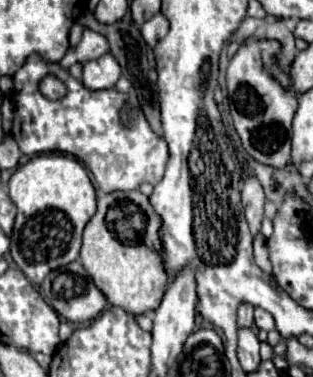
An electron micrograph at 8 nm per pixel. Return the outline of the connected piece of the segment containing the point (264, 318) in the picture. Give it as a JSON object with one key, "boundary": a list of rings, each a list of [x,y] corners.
{"boundary":[[[255,308],[255,324],[257,324],[257,328],[267,330],[267,332],[271,332],[275,328],[273,316],[269,312],[265,312],[263,308]]]}

